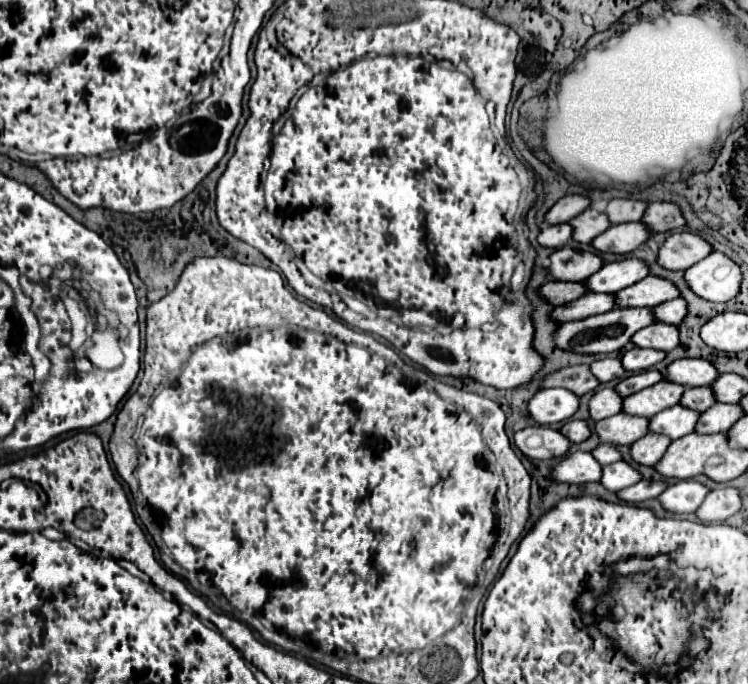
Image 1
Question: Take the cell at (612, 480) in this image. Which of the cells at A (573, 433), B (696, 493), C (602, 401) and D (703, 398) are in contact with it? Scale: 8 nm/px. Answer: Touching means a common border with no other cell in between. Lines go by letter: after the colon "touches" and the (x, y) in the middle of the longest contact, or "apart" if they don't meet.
A: apart
B: apart
C: apart
D: apart

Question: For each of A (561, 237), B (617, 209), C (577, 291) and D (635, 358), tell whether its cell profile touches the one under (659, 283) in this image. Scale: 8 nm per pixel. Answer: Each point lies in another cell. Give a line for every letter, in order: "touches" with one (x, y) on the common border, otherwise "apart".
A: apart
B: apart
C: apart
D: apart

